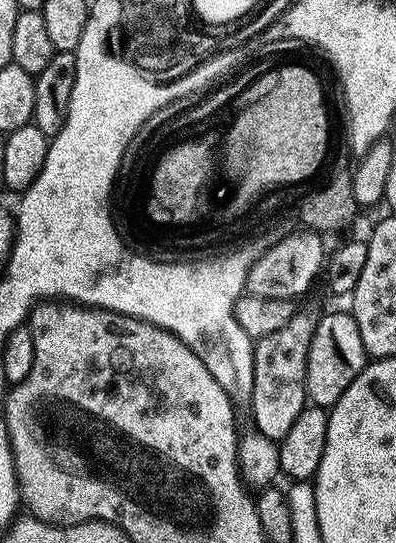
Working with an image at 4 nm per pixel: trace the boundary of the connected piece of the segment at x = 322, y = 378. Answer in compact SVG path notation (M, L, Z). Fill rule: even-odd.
M351 312L328 313L319 322L315 322L312 330L312 342L308 348L308 366L304 376L304 391L307 400L316 407L331 407L338 403L338 399L350 387L350 383L369 364L370 358L362 343L362 331L358 331L358 323L352 317Z

